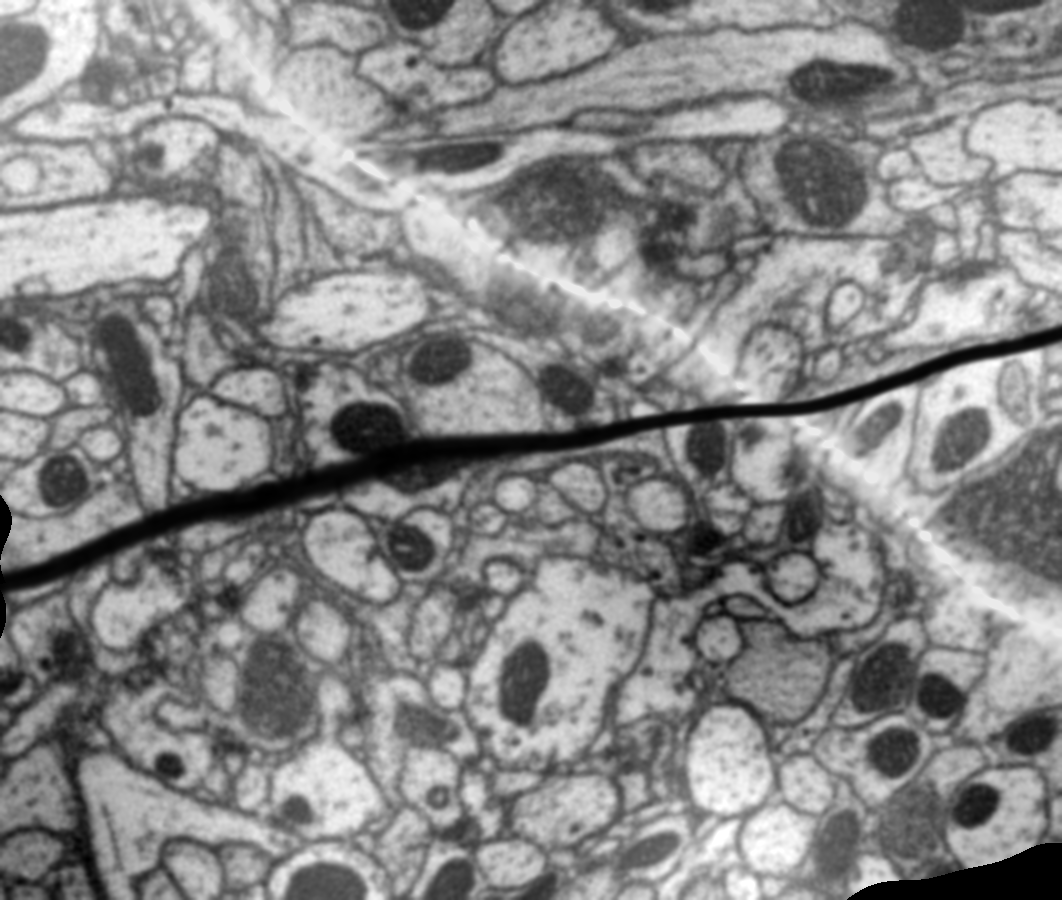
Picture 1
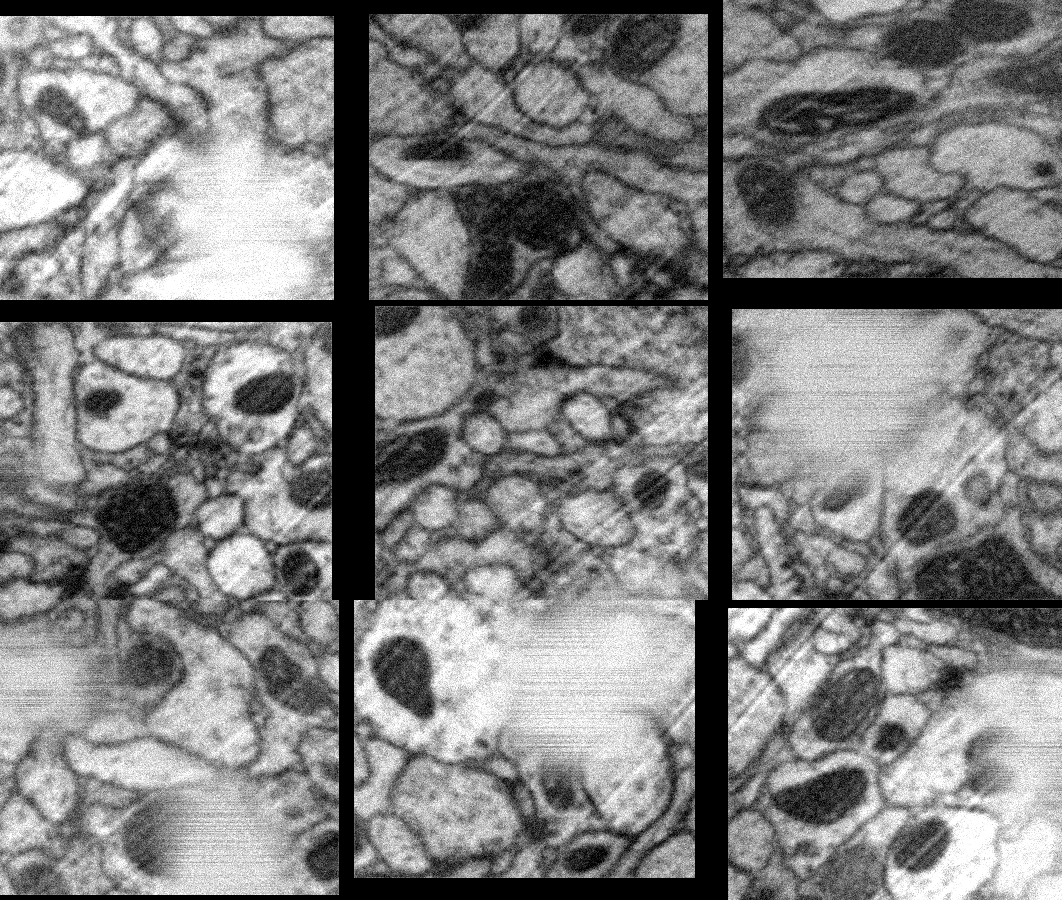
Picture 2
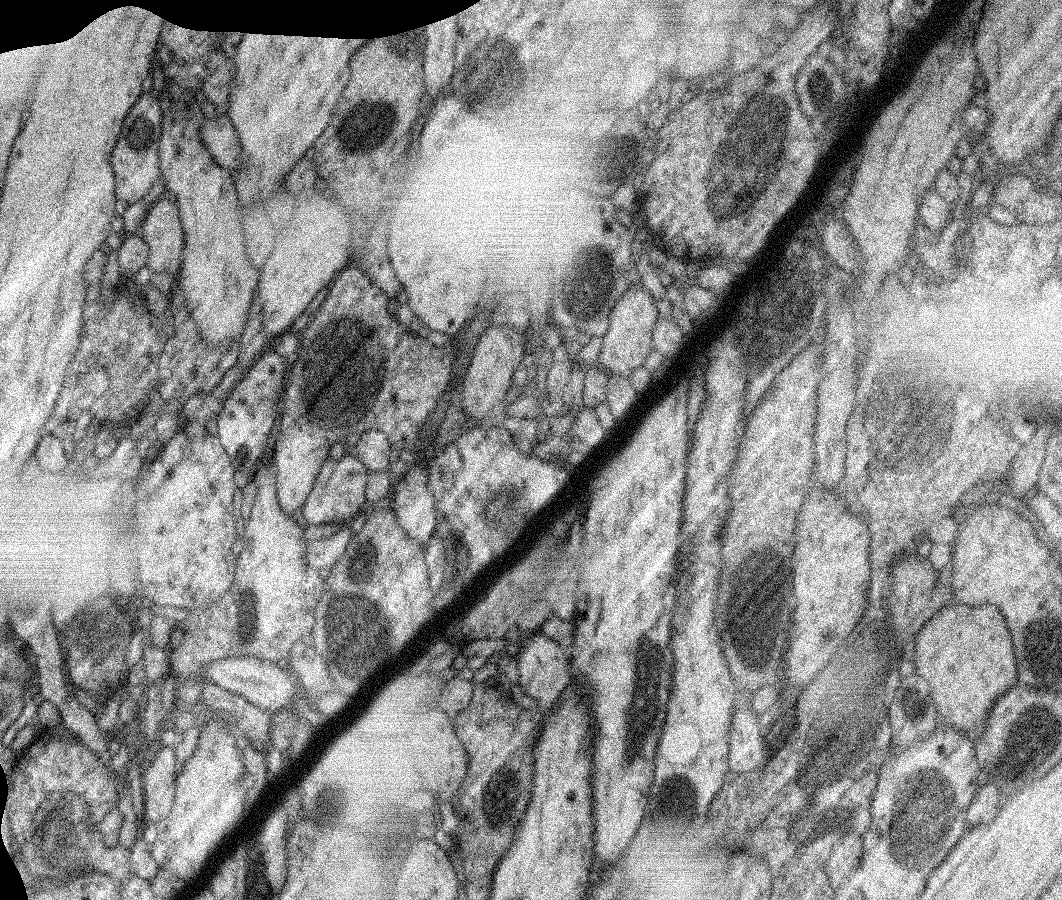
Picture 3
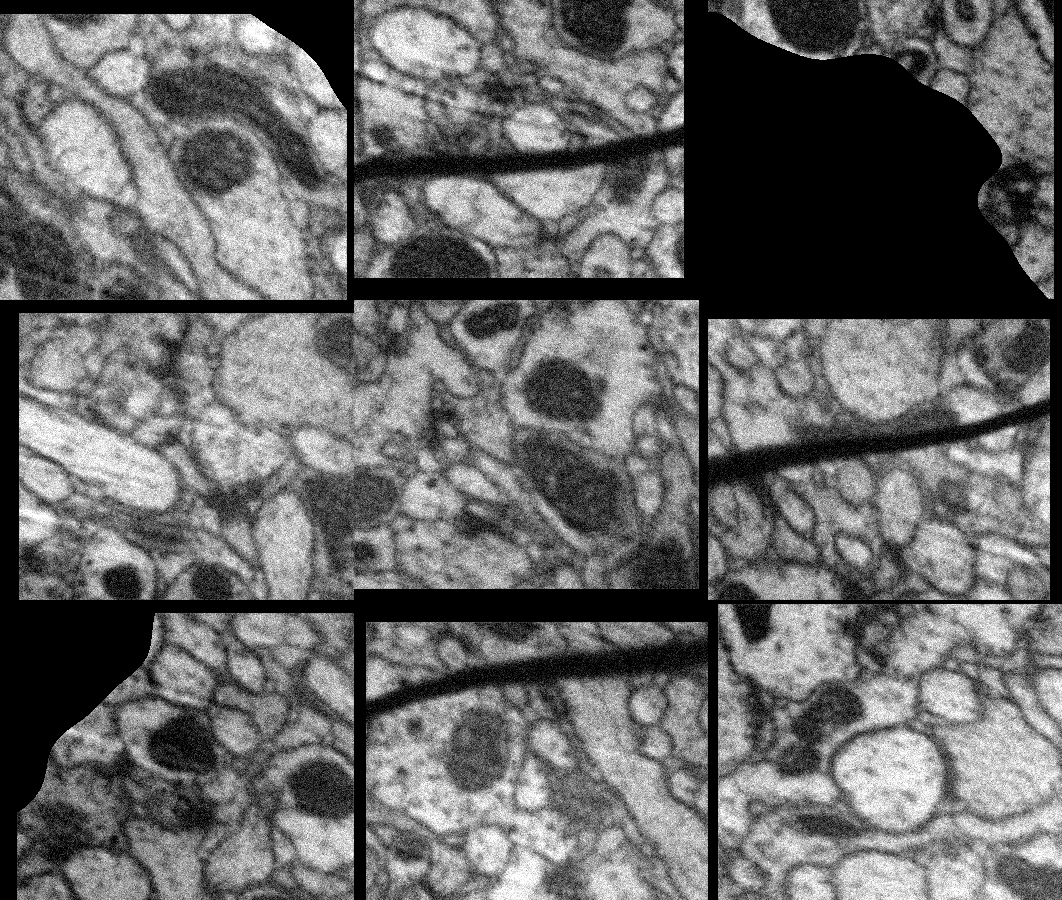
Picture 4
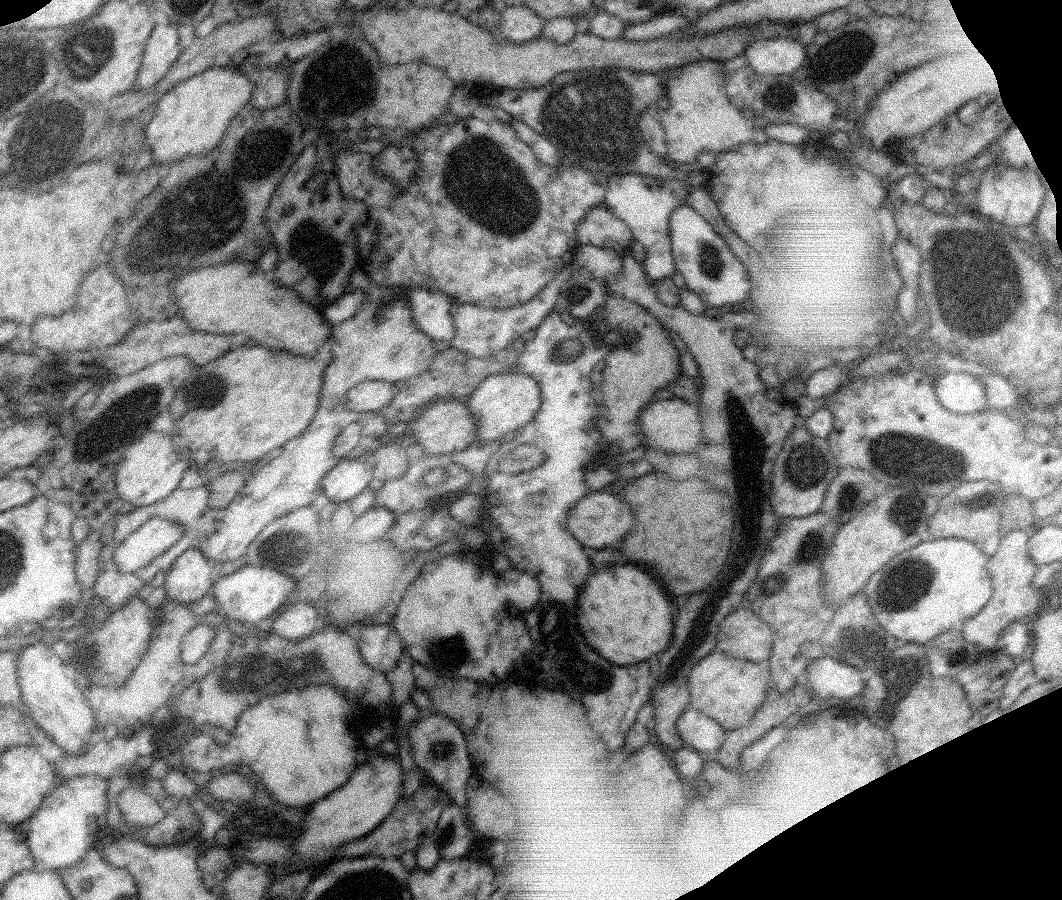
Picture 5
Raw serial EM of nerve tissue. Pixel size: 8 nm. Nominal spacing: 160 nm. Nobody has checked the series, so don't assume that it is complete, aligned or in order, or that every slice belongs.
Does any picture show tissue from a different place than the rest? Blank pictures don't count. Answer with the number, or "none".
3

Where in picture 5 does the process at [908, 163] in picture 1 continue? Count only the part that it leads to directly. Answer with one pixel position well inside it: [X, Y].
[519, 24]

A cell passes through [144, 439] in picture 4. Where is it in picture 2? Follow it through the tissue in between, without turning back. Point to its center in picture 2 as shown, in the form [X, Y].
[223, 74]

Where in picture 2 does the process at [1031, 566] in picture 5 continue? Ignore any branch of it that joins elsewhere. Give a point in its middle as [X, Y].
[1041, 843]

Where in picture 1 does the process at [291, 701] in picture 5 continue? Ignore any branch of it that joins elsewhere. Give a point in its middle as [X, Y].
[326, 793]

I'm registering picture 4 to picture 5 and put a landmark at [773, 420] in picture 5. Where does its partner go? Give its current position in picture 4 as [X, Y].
[382, 453]

